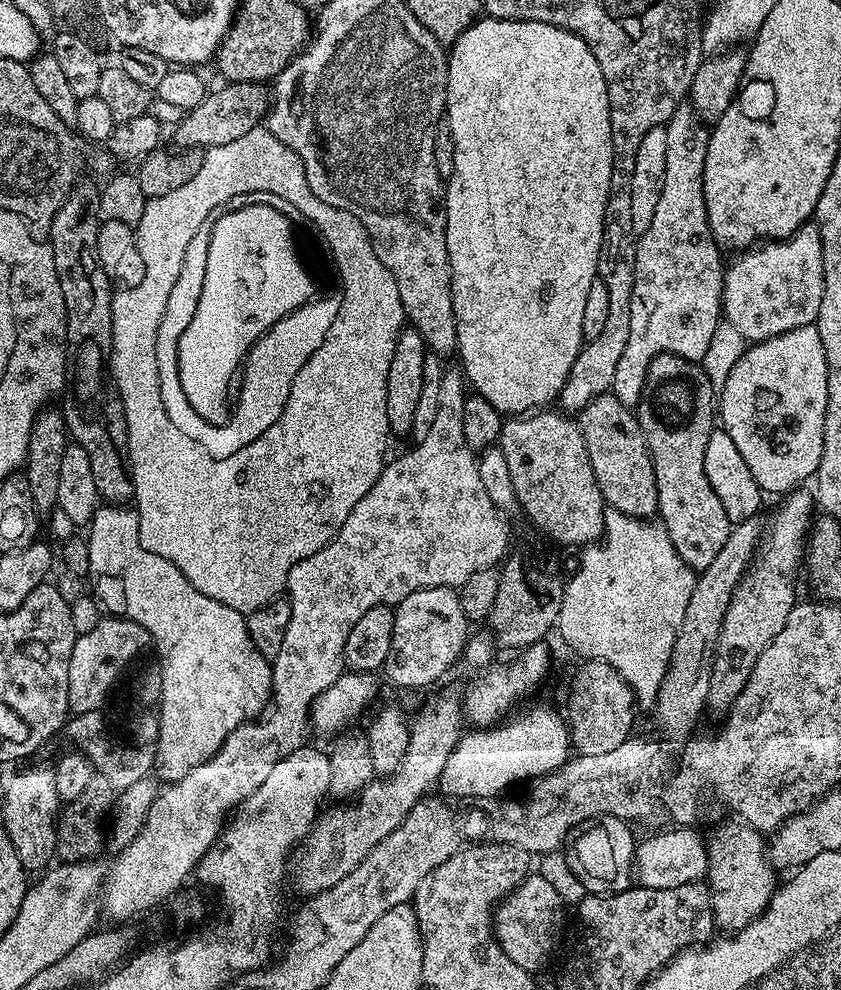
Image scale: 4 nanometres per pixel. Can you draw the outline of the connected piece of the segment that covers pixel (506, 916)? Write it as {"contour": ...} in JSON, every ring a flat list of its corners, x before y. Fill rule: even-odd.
{"contour":[[530,874,514,891,505,896,494,909,494,931,500,949,533,974,548,960,556,944,556,915,560,912,560,892,544,876]]}

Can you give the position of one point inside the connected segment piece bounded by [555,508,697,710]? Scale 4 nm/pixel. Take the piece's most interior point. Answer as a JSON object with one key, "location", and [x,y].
{"location":[624,606]}

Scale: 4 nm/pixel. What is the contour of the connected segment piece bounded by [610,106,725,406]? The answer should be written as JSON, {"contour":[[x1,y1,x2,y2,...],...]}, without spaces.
{"contour":[[691,106,677,108,663,127,666,130,666,182,662,182,662,198,658,198,654,219,650,221,647,230,639,233,636,242,634,298,630,298,630,338,614,370,614,382,610,389,618,402,629,406,639,404,644,392,644,379,654,358,669,352,687,360,703,361,706,349,710,346,710,338,714,338,714,330,722,322,725,269,722,264,720,268,722,249,712,237,704,197,710,128]]}

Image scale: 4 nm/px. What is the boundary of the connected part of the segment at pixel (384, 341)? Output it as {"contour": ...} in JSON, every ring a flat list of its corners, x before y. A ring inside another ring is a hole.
{"contour":[[148,198,148,199,145,199,145,201,144,201,144,213,143,213,143,214,142,214,142,218,141,218,141,219,140,219,140,222,139,222,139,225,138,225,138,243,139,243,139,245,140,245,140,250,141,250,141,253,142,253,142,255,143,255,143,257,144,257,144,270,143,270,143,273,142,273,142,275,141,275,141,277,140,277,140,279,139,279,139,280,137,280,137,281,135,281,135,283,133,283,133,284,132,284,132,285,131,285,131,286,124,286,124,287,121,287,121,288,124,288,124,289,122,289,122,290,121,290,121,292,119,292,119,291,117,291,117,292,116,292,116,293,115,293,115,295,113,295,113,298,112,298,112,355,111,355,111,357,110,357,110,380,111,380,111,383,112,383,112,384,113,384,113,385,114,385,114,387,115,387,115,390,116,390,116,395,117,395,117,396,119,396,119,398,120,398,120,401,121,401,121,402,122,402,122,406,123,406,123,407,124,407,124,413,125,413,125,414,126,414,126,434,127,434,127,435,128,435,128,467,129,467,129,469,130,469,130,471,131,471,131,474,132,474,132,490,133,490,133,493,134,493,134,507,135,507,135,509,136,509,136,513,137,513,137,514,138,514,138,518,139,518,139,519,140,519,140,521,139,521,139,522,138,522,138,530,139,530,139,531,140,531,140,541,141,541,141,542,142,542,142,546,143,546,143,547,144,547,144,548,145,548,145,549,146,549,146,550,150,550,150,554,158,554,158,558,166,558,166,562,174,562,174,566,178,566,178,570,182,570,182,574,183,574,183,575,184,575,184,577,185,577,185,578,186,578,186,579,187,579,187,580,188,580,188,581,189,581,189,582,190,582,190,586,194,586,194,590,198,590,198,591,199,591,199,592,201,592,201,593,202,593,202,594,206,594,206,598,214,598,214,602,222,602,222,603,223,603,223,604,225,604,225,605,226,605,226,606,230,606,230,610,238,610,238,611,239,611,239,612,243,612,243,613,245,613,245,614,247,614,247,613,249,613,249,612,253,612,253,611,254,611,254,610,258,610,258,609,259,609,259,608,261,608,261,607,262,607,262,606,266,606,266,605,267,605,267,604,269,604,269,602,271,602,271,600,274,600,274,599,277,599,277,597,279,597,279,596,280,596,280,595,281,595,281,593,283,593,283,592,284,592,284,591,285,591,285,589,287,589,287,587,288,587,288,579,289,579,289,578,290,578,290,570,294,570,294,566,298,566,298,562,302,562,302,558,310,558,310,554,314,554,314,553,315,553,315,552,317,552,317,551,318,551,318,550,322,550,322,546,326,546,326,545,327,545,327,544,329,544,329,542,331,542,331,541,332,541,332,540,333,540,333,539,334,539,334,538,335,538,335,537,336,537,336,535,337,535,337,534,338,534,338,530,342,530,342,522,346,522,346,518,350,518,350,510,354,510,354,506,358,506,358,502,362,502,362,498,366,498,366,494,367,494,367,493,368,493,368,491,369,491,369,490,370,490,370,486,374,486,374,482,375,482,375,481,376,481,376,480,377,480,377,478,378,478,378,477,379,477,379,476,380,476,380,471,381,471,381,470,383,470,383,469,384,469,384,465,385,465,385,463,386,463,386,455,385,455,385,456,384,456,384,451,386,451,386,450,387,450,387,448,388,448,388,436,389,436,389,437,390,437,390,429,389,429,389,427,388,427,388,419,387,419,387,418,386,418,386,377,387,377,387,376,388,376,388,375,389,375,389,374,390,374,390,358,394,358,394,346,395,346,395,345,396,345,396,343,397,343,397,342,398,342,398,338,399,338,399,337,400,337,400,333,401,333,401,332,403,332,403,331,404,331,404,329,405,329,405,327,406,327,406,317,405,317,405,314,404,314,404,307,403,307,403,306,402,306,402,298,398,298,398,282,394,282,394,274,390,274,390,270,386,270,386,266,382,266,382,262,378,262,378,254,374,254,374,246,373,246,373,245,372,245,372,240,371,240,371,239,370,239,370,238,369,238,369,237,368,237,368,232,367,232,367,230,365,230,365,229,364,229,364,227,363,227,363,226,362,226,362,222,358,222,358,218,357,218,357,217,356,217,356,216,355,216,355,215,354,215,354,214,350,214,350,213,349,213,349,212,347,212,347,211,346,211,346,210,338,210,338,209,337,209,337,208,336,208,336,216,340,216,340,222,342,222,342,224,336,224,336,226,338,226,338,228,339,228,339,235,338,235,338,238,333,238,333,237,330,237,330,234,328,234,328,232,326,232,326,230,324,230,324,236,328,236,328,244,332,244,332,252,336,252,336,260,339,260,339,264,340,264,340,272,343,272,343,276,344,276,344,308,340,308,340,315,339,315,339,316,336,316,336,324,332,324,332,332,328,332,328,344,324,344,324,348,320,348,320,352,316,352,316,356,312,356,312,364,308,364,308,368,304,368,304,372,300,372,300,380,296,380,296,388,292,388,292,400,288,400,288,412,284,412,284,420,280,420,280,424,276,424,276,428,272,428,272,432,268,432,268,436,264,436,264,440,256,440,256,444,255,444,255,446,246,446,246,447,245,447,245,448,244,448,244,450,243,450,243,451,242,451,242,452,238,452,238,453,234,453,234,454,230,454,230,456,229,456,229,458,228,458,228,460,220,460,220,461,215,461,215,460,214,460,214,453,212,453,212,448,208,448,208,444,203,444,203,446,198,446,198,442,196,442,196,436,188,436,188,432,184,432,184,428,176,428,176,430,177,430,177,431,176,431,176,432,168,432,168,428,166,428,166,418,167,418,167,417,168,417,168,419,169,419,169,420,170,420,170,419,172,419,172,416,168,416,168,404,164,404,164,388,159,388,159,390,158,390,158,396,160,396,160,398,161,398,161,408,162,408,162,409,163,409,163,412,164,412,164,414,165,414,165,416,164,416,164,418,158,418,158,420,156,420,156,422,154,422,154,424,152,424,152,356,153,356,153,355,154,355,154,353,155,353,155,342,153,342,153,340,152,340,152,208,153,208,153,207,154,207,154,205,156,205,156,201,155,201,155,199,152,199,152,198]]}

